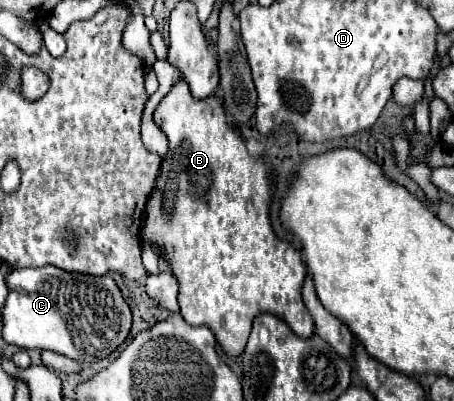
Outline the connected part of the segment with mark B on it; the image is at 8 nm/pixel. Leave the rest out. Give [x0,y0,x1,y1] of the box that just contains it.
[141,81,313,357]

